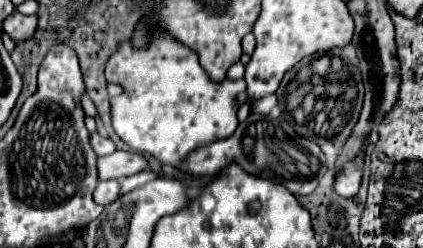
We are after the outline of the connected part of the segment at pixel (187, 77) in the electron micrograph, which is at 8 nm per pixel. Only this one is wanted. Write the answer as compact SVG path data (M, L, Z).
M155 34L153 42L145 50L131 48L131 42L121 44L121 48L109 58L105 70L107 82L115 82L123 86L123 94L119 98L111 98L111 114L113 114L113 128L133 150L155 156L161 164L171 164L179 168L187 156L201 148L209 146L221 138L229 138L237 128L237 102L235 96L247 90L243 80L223 80L215 84L209 80L205 70L199 66L197 54L191 52L187 46L175 42L167 34Z

